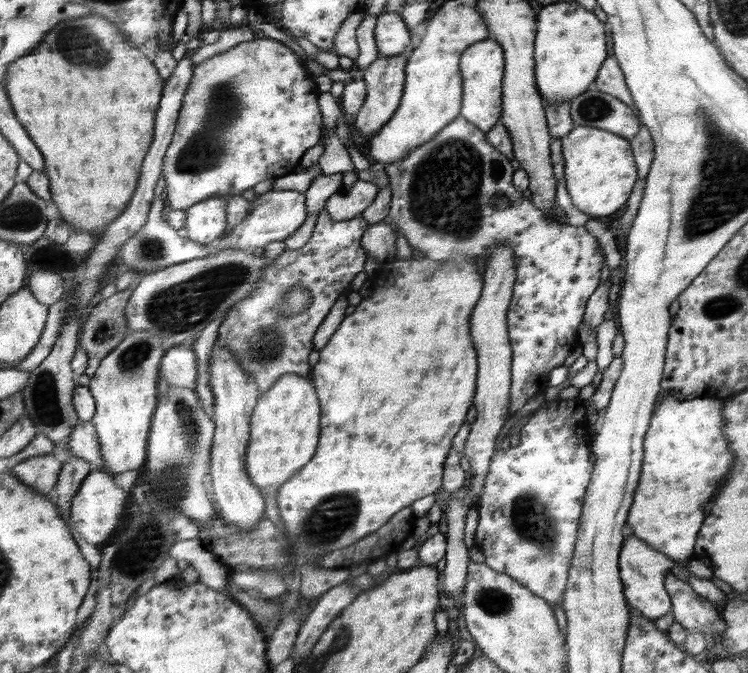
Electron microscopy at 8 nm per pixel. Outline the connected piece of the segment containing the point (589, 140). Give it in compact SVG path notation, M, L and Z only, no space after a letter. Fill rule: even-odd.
M590 126L575 127L562 140L564 178L572 204L591 216L608 216L622 208L636 184L636 162L628 139Z

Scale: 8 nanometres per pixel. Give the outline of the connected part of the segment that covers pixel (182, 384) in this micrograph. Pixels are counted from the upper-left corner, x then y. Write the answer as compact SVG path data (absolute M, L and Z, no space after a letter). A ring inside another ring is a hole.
M175 345L164 354L163 362L160 362L160 373L168 386L191 390L195 388L196 379L199 378L195 352L193 346Z

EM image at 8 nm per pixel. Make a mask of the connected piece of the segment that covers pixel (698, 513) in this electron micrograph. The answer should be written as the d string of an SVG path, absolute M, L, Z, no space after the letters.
M709 397L685 400L682 398L665 399L656 413L652 415L647 440L644 441L643 475L639 488L636 489L635 504L632 505L628 524L633 536L654 547L672 560L686 560L695 552L694 544L698 542L698 530L704 520L704 504L718 490L720 480L728 474L732 466L732 454L728 450L726 438L722 436L722 408L724 399Z

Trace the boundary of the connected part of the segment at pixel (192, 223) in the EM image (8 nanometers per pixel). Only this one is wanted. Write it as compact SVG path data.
M207 198L188 207L185 227L188 238L200 244L208 244L224 234L227 223L228 199Z

